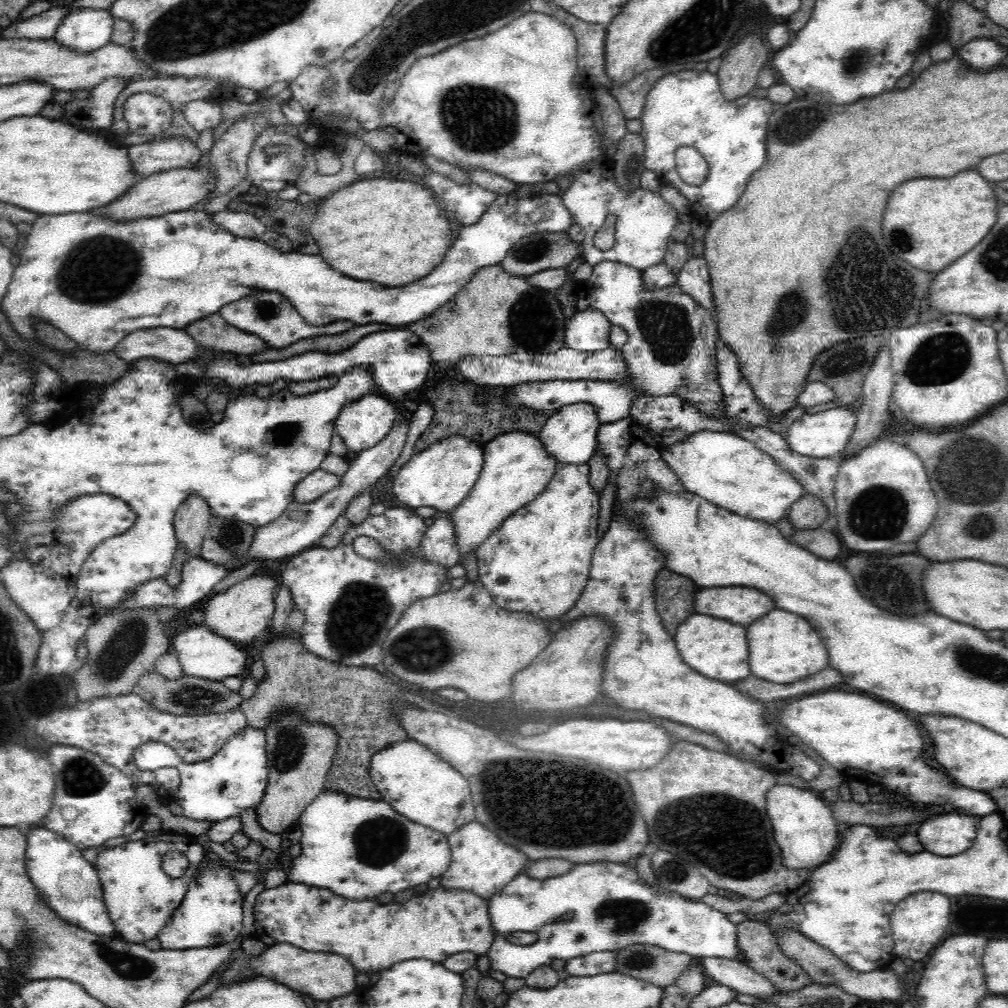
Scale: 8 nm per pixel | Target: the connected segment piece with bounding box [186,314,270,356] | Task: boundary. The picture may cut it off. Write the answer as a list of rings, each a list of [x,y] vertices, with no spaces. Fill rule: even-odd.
[[[212,314],[200,322],[190,324],[186,328],[186,334],[202,348],[210,348],[216,352],[228,352],[228,354],[236,354],[236,356],[242,356],[242,354],[254,356],[254,354],[260,354],[270,348],[258,336],[240,332],[238,328],[226,324],[220,318],[220,314]]]

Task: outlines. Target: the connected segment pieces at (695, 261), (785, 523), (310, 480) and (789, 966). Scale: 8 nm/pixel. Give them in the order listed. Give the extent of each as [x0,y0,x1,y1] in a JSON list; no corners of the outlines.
[[678,258,714,314],[776,516,840,560],[294,468,340,504],[736,918,812,992]]

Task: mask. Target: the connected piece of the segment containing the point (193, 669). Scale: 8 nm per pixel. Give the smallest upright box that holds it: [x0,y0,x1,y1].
[172,624,246,682]

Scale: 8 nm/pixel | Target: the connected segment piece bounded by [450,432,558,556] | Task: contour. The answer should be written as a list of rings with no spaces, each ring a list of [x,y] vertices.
[[[506,432],[492,438],[484,446],[484,466],[480,478],[476,480],[472,492],[450,512],[460,556],[476,552],[476,548],[490,538],[500,524],[504,524],[504,520],[544,492],[558,470],[558,462],[546,450],[548,448],[540,442],[540,436],[532,436],[532,432]]]

